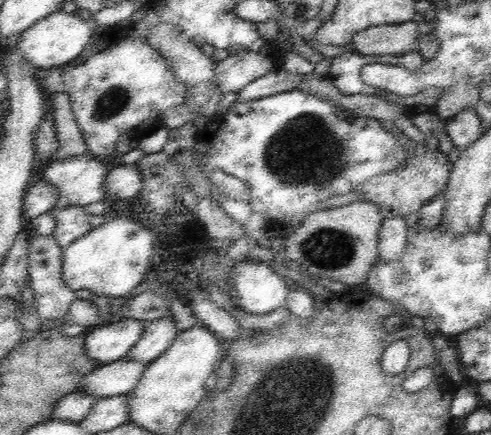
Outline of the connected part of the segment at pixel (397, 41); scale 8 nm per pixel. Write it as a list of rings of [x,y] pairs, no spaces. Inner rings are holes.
[[[419,21],[378,24],[358,31],[352,37],[356,52],[362,55],[402,55],[414,51],[420,43]]]

